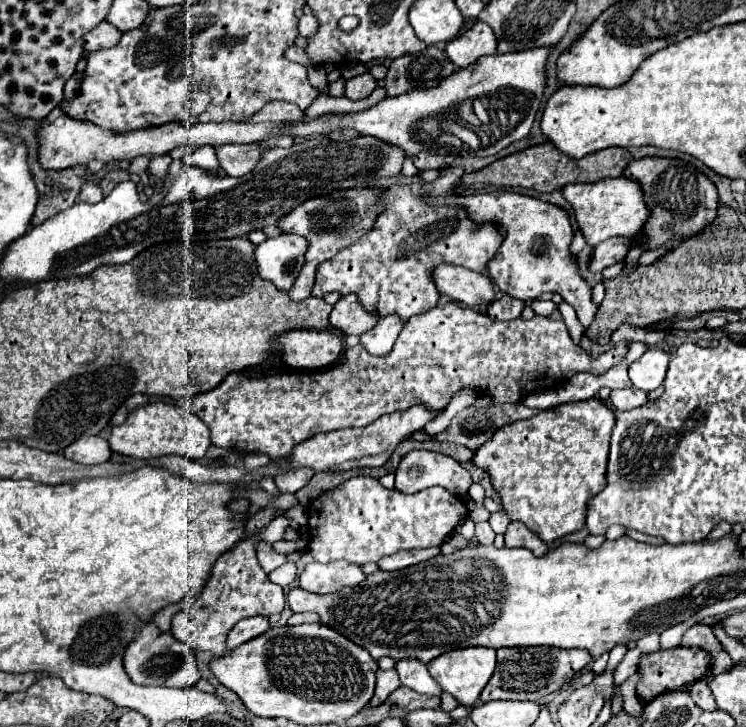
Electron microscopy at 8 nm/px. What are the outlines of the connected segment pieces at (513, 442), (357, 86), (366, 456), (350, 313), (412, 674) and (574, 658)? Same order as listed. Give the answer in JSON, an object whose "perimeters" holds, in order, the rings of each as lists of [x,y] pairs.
{"perimeters":[[[[598,398],[560,404],[528,420],[502,426],[474,452],[474,466],[490,474],[510,520],[524,522],[544,542],[584,526],[586,500],[604,490],[614,412]]],[[[370,72],[354,76],[354,78],[346,80],[346,94],[344,96],[350,100],[362,100],[376,88],[376,84],[378,82],[374,80],[374,76]]],[[[412,406],[410,410],[388,414],[378,418],[366,428],[344,428],[344,430],[334,430],[326,434],[316,434],[304,442],[300,442],[290,460],[286,462],[288,466],[308,466],[314,468],[316,472],[320,470],[350,470],[350,468],[362,468],[362,466],[382,466],[394,448],[408,436],[412,436],[416,430],[422,430],[422,426],[428,420],[434,420],[438,412],[430,412],[424,406]]],[[[356,294],[342,296],[330,314],[330,324],[342,330],[344,334],[364,334],[372,330],[376,322],[378,322],[376,314],[368,314],[368,310],[360,306]]],[[[402,658],[400,662],[396,662],[394,668],[400,676],[402,686],[408,686],[420,694],[440,694],[442,692],[440,686],[428,674],[428,668],[424,662],[416,658]]],[[[550,646],[500,648],[496,670],[488,686],[482,690],[480,702],[490,702],[490,700],[532,700],[536,702],[538,698],[544,698],[560,690],[590,660],[592,658],[586,650],[560,650],[560,648],[550,648]]]]}

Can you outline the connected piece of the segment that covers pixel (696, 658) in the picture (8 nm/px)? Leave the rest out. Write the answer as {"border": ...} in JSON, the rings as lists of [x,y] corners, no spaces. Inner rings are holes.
{"border":[[[670,648],[670,650],[660,650],[654,654],[642,654],[640,666],[638,666],[640,680],[636,686],[636,694],[642,700],[652,700],[658,694],[686,688],[688,684],[696,682],[698,678],[710,672],[708,664],[710,664],[710,656],[700,648]]]}

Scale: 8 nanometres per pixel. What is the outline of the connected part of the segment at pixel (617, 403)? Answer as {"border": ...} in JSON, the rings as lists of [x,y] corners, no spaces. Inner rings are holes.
{"border":[[[624,388],[624,390],[612,390],[610,392],[610,402],[614,404],[616,410],[632,410],[648,402],[646,392],[636,390],[636,388]]]}

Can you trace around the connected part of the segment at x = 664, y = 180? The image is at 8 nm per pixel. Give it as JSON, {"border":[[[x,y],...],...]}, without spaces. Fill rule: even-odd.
{"border":[[[646,156],[640,160],[632,160],[626,170],[626,178],[638,180],[644,190],[644,200],[650,208],[650,218],[644,224],[644,244],[652,250],[662,246],[672,236],[694,236],[702,232],[714,218],[718,210],[718,192],[716,186],[692,164],[678,158],[658,158]]]}

